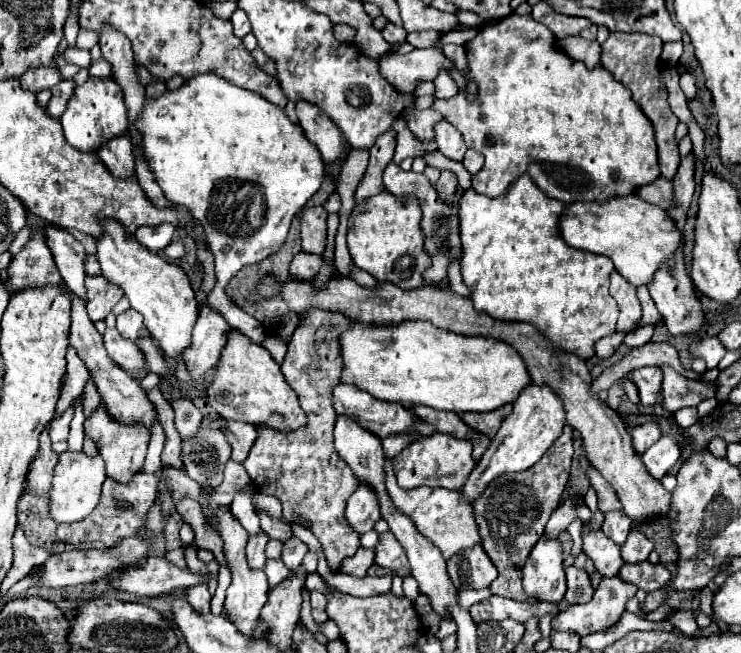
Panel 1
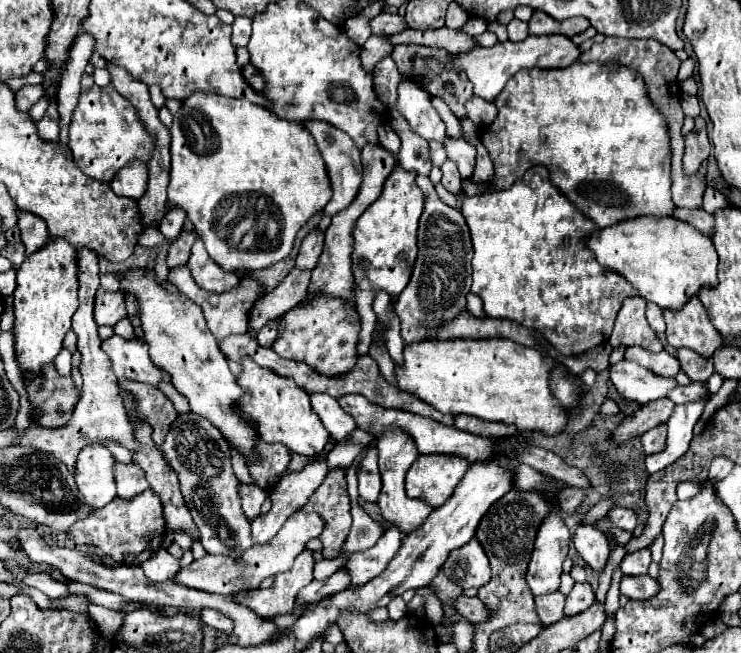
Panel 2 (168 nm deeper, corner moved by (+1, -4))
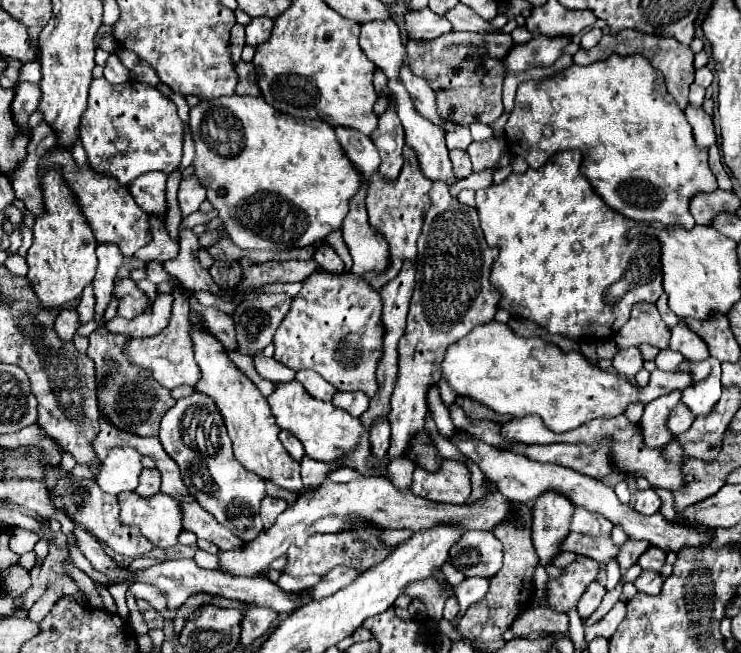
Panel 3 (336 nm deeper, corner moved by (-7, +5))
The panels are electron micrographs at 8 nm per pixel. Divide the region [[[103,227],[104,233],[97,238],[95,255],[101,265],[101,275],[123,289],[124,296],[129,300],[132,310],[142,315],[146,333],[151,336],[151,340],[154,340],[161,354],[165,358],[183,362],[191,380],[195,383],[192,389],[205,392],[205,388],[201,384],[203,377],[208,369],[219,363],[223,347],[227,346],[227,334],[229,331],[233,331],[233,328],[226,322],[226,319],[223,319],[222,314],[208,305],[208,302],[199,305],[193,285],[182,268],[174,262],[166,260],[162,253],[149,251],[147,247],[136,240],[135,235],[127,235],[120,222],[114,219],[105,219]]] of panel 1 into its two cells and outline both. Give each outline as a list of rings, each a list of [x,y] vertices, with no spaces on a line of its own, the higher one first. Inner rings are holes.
[[[105,219],[103,227],[104,233],[97,238],[95,255],[101,265],[101,275],[123,289],[132,310],[142,315],[146,333],[161,354],[181,362],[183,352],[191,347],[193,328],[200,315],[199,300],[186,272],[166,260],[162,253],[149,251],[135,235],[127,235],[120,222]]]
[[[208,302],[199,306],[200,315],[193,328],[191,347],[183,352],[182,362],[195,383],[192,389],[205,392],[201,384],[203,377],[208,369],[219,363],[223,347],[227,346],[227,334],[233,328]]]

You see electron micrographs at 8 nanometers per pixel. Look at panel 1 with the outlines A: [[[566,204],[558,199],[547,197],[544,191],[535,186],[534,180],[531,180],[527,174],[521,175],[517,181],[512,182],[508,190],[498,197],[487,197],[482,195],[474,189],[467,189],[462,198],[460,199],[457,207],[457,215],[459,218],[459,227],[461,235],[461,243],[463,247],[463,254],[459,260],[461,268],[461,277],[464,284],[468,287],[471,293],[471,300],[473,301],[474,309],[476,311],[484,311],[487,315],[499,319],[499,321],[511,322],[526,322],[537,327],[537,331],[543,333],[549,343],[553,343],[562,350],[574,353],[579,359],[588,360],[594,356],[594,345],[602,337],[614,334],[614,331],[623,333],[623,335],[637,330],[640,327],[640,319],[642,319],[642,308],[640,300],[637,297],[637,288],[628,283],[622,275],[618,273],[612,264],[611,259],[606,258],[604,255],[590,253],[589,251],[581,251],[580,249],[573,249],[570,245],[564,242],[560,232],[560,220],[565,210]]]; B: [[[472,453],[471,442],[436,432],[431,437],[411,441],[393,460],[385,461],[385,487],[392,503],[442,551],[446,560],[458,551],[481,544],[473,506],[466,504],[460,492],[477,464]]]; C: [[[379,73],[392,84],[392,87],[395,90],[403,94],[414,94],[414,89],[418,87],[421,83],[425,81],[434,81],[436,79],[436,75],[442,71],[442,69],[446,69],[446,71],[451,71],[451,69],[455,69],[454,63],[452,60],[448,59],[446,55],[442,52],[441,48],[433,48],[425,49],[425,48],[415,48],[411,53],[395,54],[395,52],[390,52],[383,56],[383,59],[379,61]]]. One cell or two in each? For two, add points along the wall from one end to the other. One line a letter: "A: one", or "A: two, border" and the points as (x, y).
A: two, border (614, 269), (610, 274), (608, 292), (615, 300), (618, 310), (616, 330)
B: two, border (393, 460), (392, 468), (396, 481), (403, 488), (424, 485), (459, 491)
C: one

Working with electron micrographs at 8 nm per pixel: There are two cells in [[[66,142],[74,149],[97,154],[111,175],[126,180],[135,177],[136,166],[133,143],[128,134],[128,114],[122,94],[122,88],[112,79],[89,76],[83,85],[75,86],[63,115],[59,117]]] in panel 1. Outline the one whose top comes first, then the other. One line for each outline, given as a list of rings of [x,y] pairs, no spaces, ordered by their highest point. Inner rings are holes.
[[[89,76],[83,85],[75,86],[74,94],[59,117],[59,122],[70,146],[82,153],[97,154],[100,147],[110,139],[128,134],[128,114],[122,88],[112,76]]]
[[[129,134],[110,139],[100,147],[97,156],[111,175],[126,180],[135,177],[136,166],[133,154],[133,143]]]

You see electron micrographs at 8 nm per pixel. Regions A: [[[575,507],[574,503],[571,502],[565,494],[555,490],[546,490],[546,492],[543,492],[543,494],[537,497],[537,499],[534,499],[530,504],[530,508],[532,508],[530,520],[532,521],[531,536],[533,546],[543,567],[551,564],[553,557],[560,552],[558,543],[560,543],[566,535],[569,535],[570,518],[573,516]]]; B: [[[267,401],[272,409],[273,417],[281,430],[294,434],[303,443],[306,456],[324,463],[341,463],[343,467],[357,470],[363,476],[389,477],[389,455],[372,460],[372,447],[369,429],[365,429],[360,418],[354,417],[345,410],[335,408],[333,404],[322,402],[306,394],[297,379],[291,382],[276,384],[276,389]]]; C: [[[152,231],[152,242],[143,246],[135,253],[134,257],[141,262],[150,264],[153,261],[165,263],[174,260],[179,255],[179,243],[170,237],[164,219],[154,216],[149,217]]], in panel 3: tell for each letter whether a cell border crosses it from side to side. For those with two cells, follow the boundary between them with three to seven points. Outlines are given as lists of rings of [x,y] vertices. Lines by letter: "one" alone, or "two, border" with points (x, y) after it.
A: one
B: one
C: one

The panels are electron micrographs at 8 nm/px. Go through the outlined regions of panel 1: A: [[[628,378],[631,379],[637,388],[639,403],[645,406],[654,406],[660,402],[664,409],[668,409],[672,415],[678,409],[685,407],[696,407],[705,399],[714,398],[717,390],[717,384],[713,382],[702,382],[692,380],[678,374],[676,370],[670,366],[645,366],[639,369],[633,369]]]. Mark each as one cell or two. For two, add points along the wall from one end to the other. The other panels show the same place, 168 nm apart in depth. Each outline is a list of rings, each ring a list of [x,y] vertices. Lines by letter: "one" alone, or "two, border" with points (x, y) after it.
A: two, border (662, 367), (664, 373), (662, 381), (664, 385), (659, 401)

